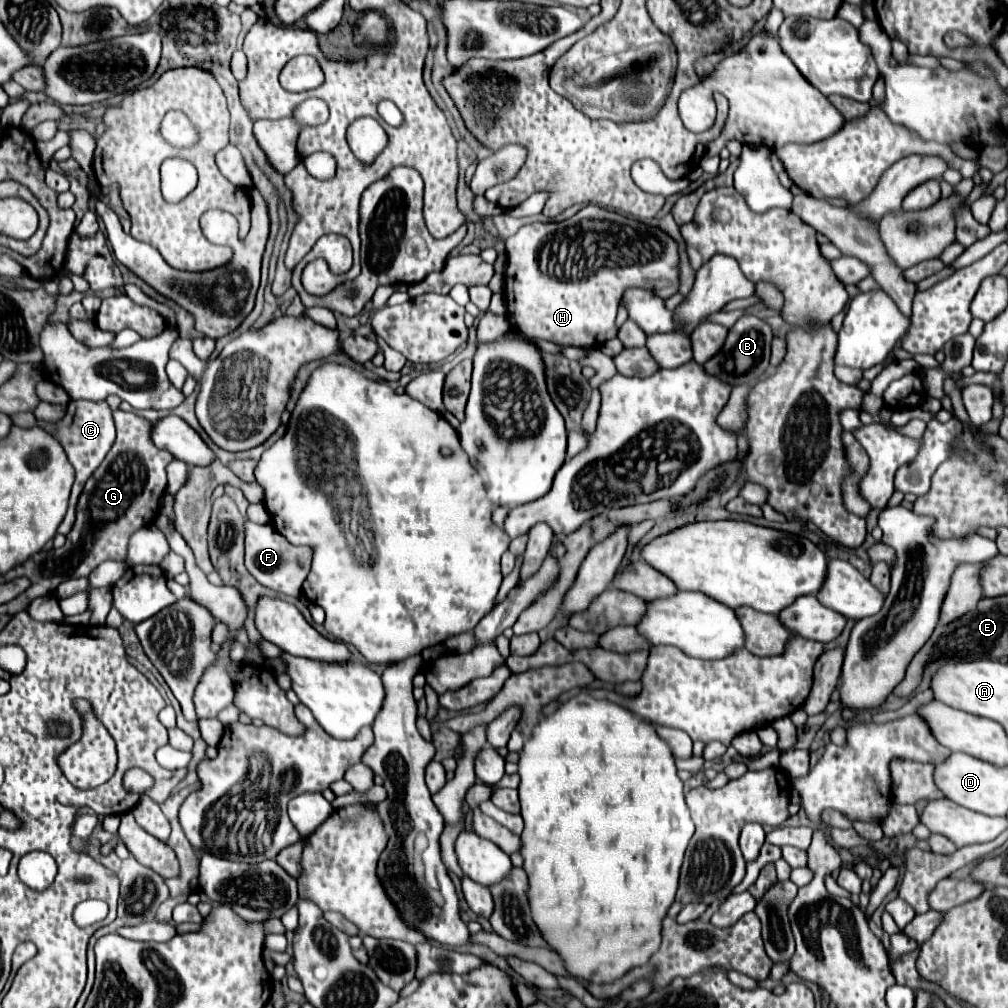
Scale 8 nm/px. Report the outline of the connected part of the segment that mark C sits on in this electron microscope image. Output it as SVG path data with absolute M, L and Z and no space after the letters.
M69 401L67 405L67 413L65 417L51 425L51 423L41 423L41 427L45 427L47 431L51 431L57 441L63 445L65 453L67 453L67 459L69 463L73 465L75 469L75 483L73 483L73 489L71 489L71 501L69 501L69 509L67 509L67 515L65 519L61 521L57 532L61 535L67 535L73 527L73 521L75 521L75 505L77 505L77 497L79 493L83 491L87 479L93 475L93 471L101 465L101 461L105 459L105 455L109 453L113 441L115 441L115 425L113 425L113 417L111 417L111 409L109 405L103 401L103 403L93 403L93 401Z

